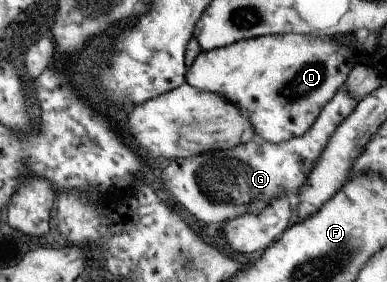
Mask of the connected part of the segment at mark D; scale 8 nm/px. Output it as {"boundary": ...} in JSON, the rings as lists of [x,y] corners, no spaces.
{"boundary":[[[297,34],[263,35],[201,51],[187,67],[185,83],[197,90],[219,94],[239,110],[245,110],[253,134],[261,137],[265,143],[281,144],[305,134],[319,116],[321,108],[325,107],[337,90],[345,87],[347,74],[355,64],[351,58],[353,53],[354,50],[343,48],[341,42],[335,42],[332,38]]]}

